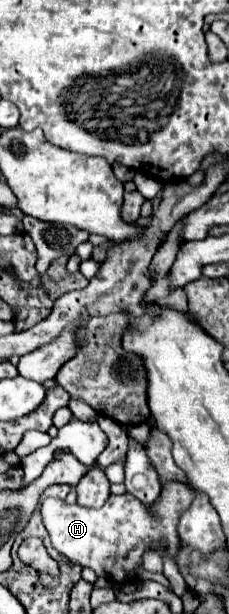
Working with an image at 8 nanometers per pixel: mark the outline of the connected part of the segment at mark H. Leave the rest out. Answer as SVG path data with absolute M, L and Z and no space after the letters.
M167 480L163 482L161 494L151 504L151 508L137 500L133 494L111 494L109 500L97 510L77 504L69 506L57 498L45 498L41 504L41 512L51 544L59 550L59 554L67 556L79 566L91 568L97 576L105 576L119 586L137 578L147 550L159 552L161 558L169 556L177 562L177 554L183 550L177 522L181 512L191 506L193 498L195 492L189 490L187 484Z

